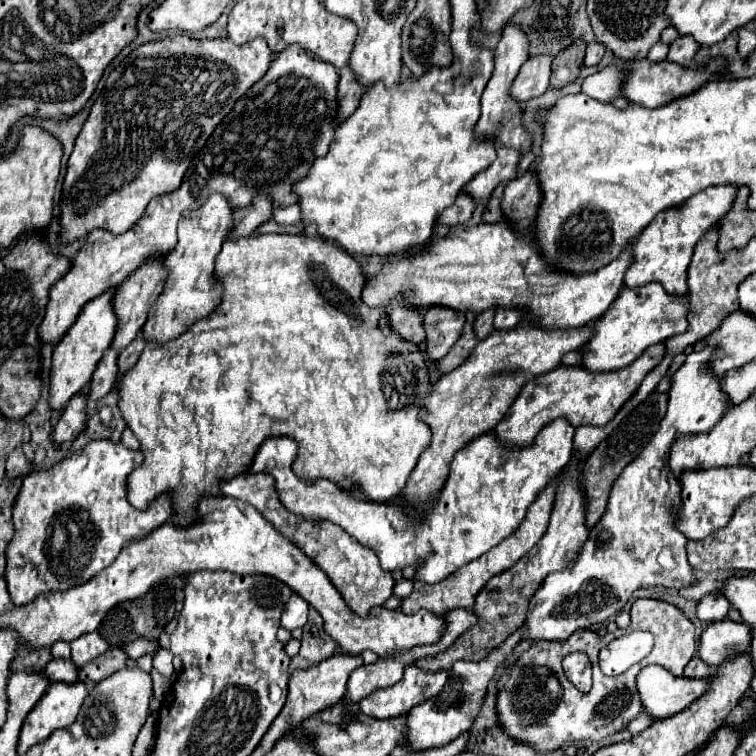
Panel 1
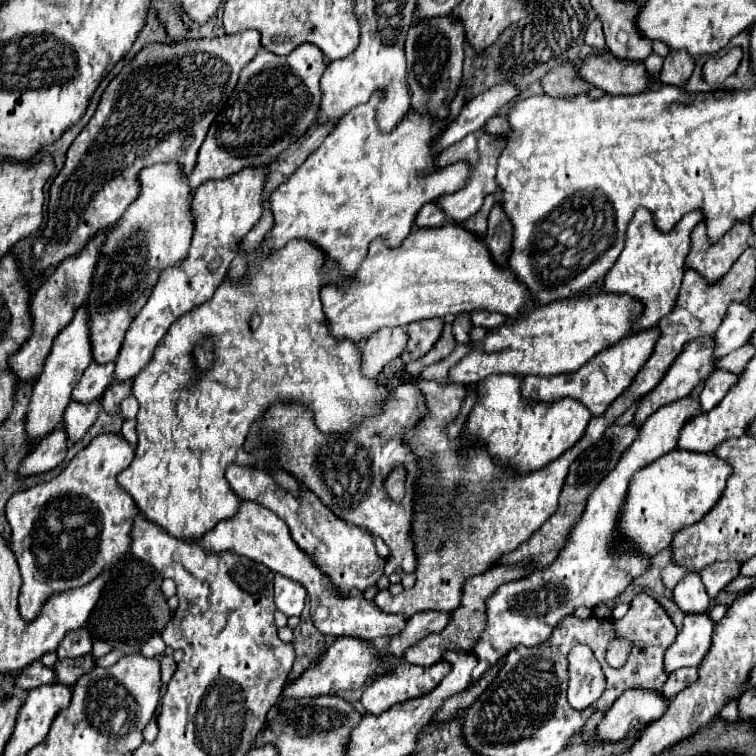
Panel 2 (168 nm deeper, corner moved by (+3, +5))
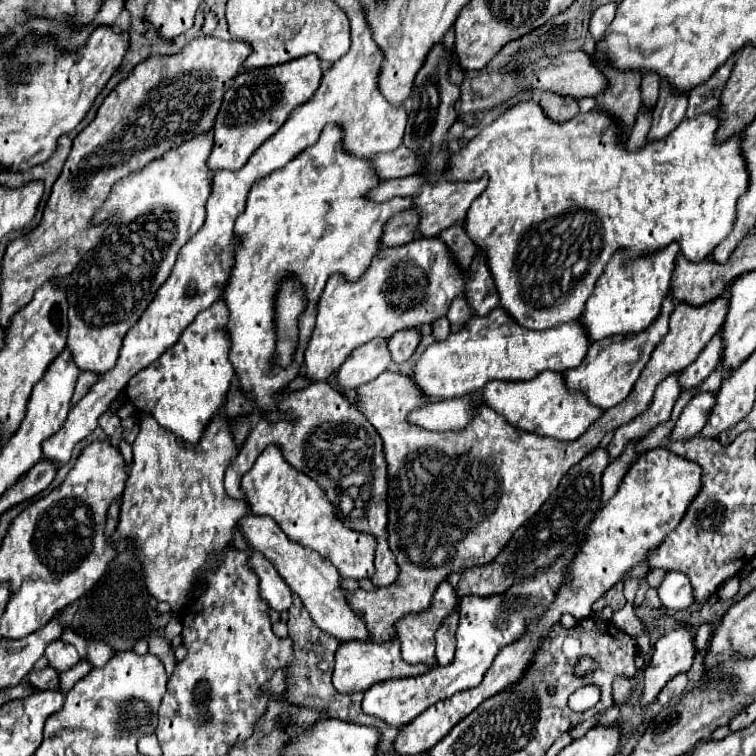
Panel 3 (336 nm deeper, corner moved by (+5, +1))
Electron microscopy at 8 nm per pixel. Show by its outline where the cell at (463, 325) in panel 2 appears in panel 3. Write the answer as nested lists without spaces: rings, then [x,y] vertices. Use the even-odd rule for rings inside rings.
[[[440,317],[438,323],[434,323],[434,337],[436,339],[446,339],[450,335],[450,321],[446,317]]]

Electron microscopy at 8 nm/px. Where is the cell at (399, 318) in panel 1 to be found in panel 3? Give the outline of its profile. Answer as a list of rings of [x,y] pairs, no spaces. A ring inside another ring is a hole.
[[[372,339],[362,347],[354,349],[350,357],[342,363],[338,371],[338,383],[344,389],[356,389],[388,369],[392,355],[388,349],[388,339]]]

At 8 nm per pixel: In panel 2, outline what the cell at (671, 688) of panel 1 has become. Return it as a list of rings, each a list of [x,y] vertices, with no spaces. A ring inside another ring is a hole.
[[[628,689],[628,691],[624,691],[616,699],[616,703],[606,711],[604,719],[596,725],[594,737],[588,743],[616,743],[616,741],[632,737],[632,735],[640,733],[648,723],[660,719],[660,715],[664,715],[668,703],[670,703],[670,699],[664,699],[660,695],[660,691],[646,691],[646,689]]]

